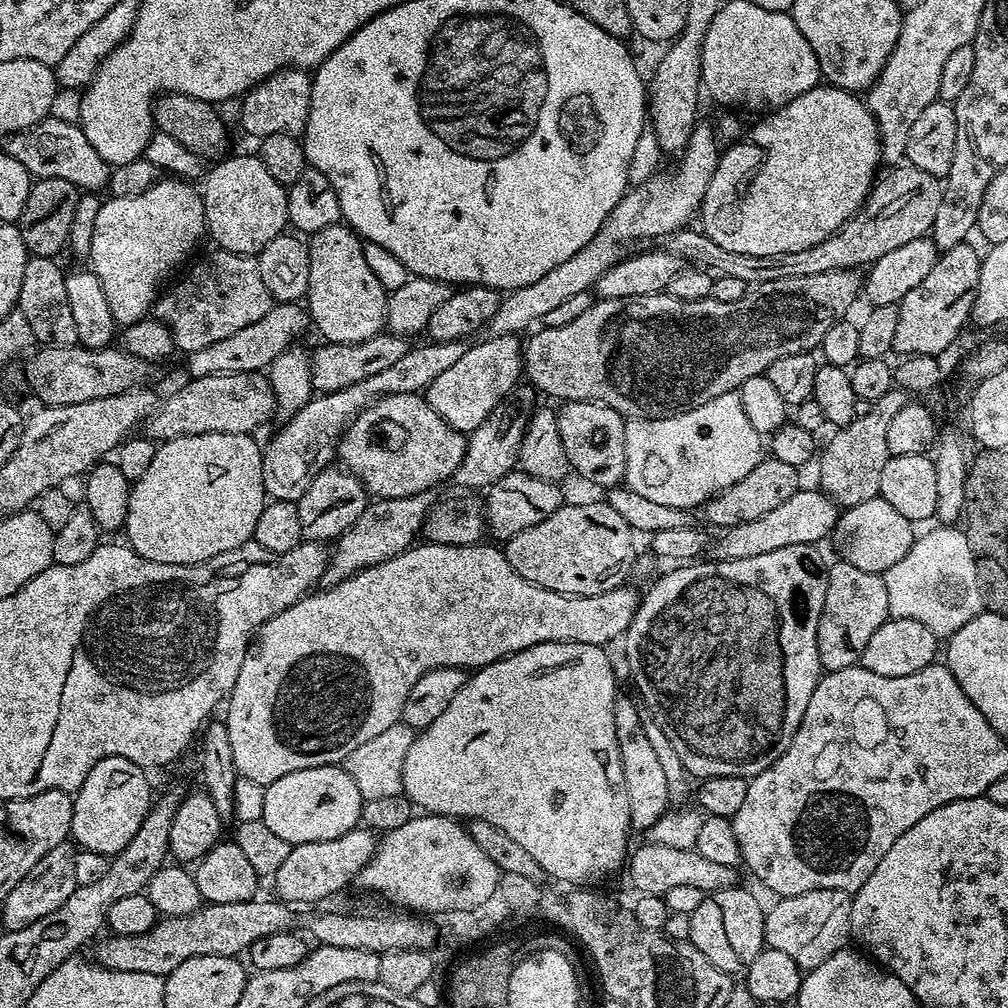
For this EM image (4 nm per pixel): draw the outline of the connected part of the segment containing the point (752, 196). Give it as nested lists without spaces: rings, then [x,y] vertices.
[[[824,82],[815,88],[806,90],[806,94],[798,94],[794,102],[786,102],[786,106],[767,113],[743,138],[729,143],[721,151],[720,161],[714,170],[714,178],[710,178],[710,186],[704,195],[704,202],[700,206],[699,215],[704,216],[702,231],[722,250],[734,250],[734,254],[794,254],[794,250],[806,250],[809,246],[818,246],[830,234],[834,234],[844,223],[858,211],[868,198],[877,179],[876,167],[881,167],[880,131],[870,114],[867,103],[857,93],[847,92],[845,88],[834,88]]]

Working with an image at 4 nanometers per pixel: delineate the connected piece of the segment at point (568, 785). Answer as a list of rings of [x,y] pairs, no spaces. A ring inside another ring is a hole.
[[[546,642],[535,644],[521,652],[510,654],[498,662],[484,668],[475,669],[468,681],[454,694],[454,698],[442,710],[442,714],[430,726],[417,731],[406,762],[402,765],[403,795],[412,801],[417,809],[433,816],[450,816],[461,821],[485,820],[490,826],[498,826],[502,834],[518,842],[534,862],[538,862],[545,877],[565,880],[568,886],[592,886],[595,880],[604,880],[611,872],[625,867],[630,852],[628,832],[633,831],[630,822],[630,798],[626,798],[626,778],[622,778],[622,758],[618,750],[618,734],[614,726],[614,702],[618,695],[616,672],[612,669],[612,660],[605,649],[598,644],[582,642]]]

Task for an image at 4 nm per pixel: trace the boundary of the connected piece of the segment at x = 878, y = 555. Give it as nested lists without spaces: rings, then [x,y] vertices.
[[[880,495],[870,498],[870,502],[858,502],[858,506],[845,508],[837,515],[836,527],[830,537],[836,543],[836,556],[850,562],[850,566],[858,566],[858,570],[883,573],[894,566],[894,562],[902,562],[910,550],[914,539],[913,521],[902,518],[890,502]]]

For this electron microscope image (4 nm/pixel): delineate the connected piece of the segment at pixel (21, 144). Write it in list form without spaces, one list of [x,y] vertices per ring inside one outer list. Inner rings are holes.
[[[52,114],[27,132],[7,137],[3,144],[3,155],[18,158],[18,162],[22,162],[22,166],[26,166],[26,170],[34,178],[66,178],[66,182],[88,194],[99,193],[108,187],[112,168],[104,161],[102,154],[98,154],[98,150],[90,146],[90,138],[86,138],[79,123],[59,120],[56,114]]]

